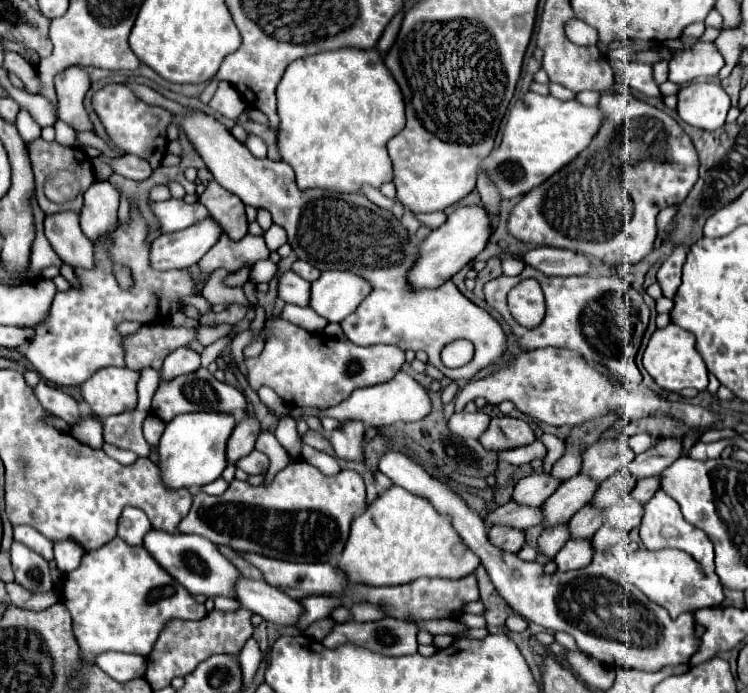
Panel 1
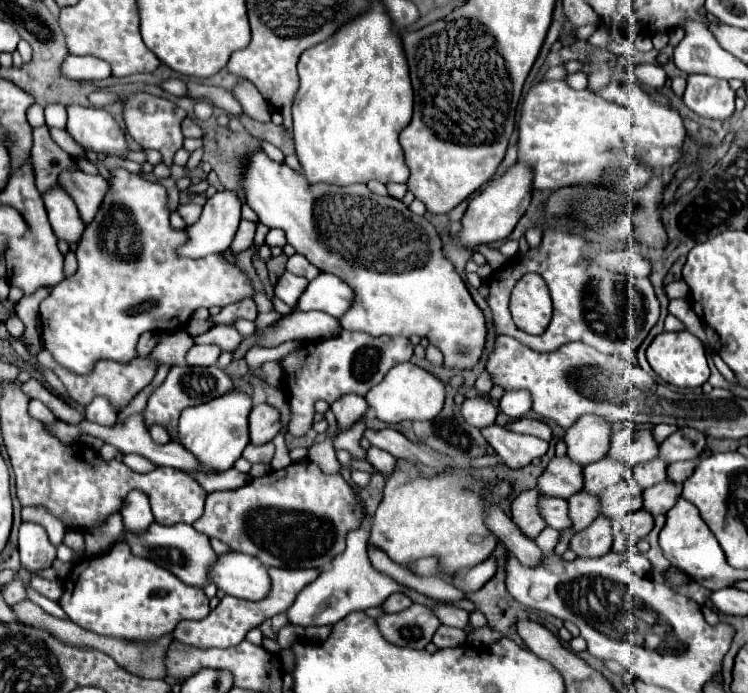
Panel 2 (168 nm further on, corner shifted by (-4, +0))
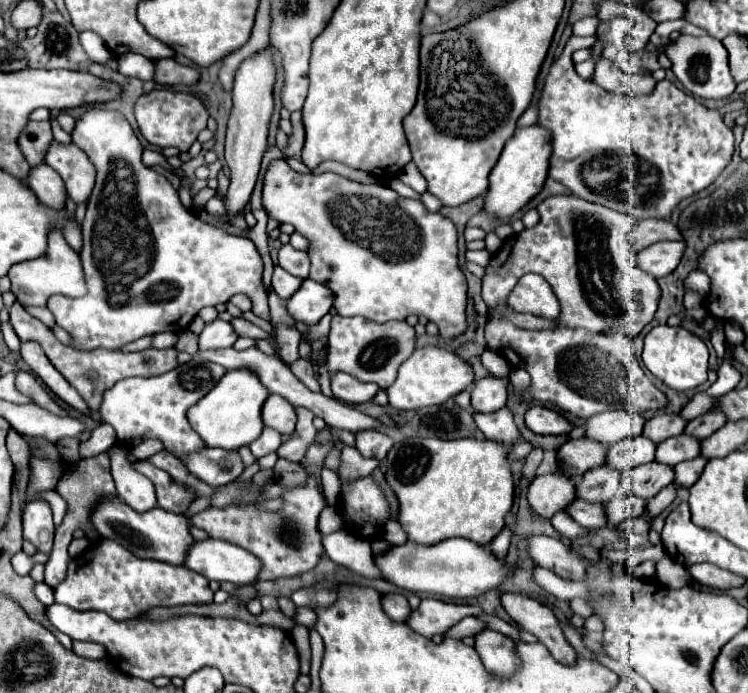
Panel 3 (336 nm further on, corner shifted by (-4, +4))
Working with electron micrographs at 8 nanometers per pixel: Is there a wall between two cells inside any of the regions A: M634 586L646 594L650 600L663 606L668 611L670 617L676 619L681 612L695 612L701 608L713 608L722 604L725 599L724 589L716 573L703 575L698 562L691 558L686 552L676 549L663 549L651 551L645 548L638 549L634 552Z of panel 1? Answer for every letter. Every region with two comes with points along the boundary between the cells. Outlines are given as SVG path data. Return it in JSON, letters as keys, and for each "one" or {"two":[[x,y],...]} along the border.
{"A":"one"}

